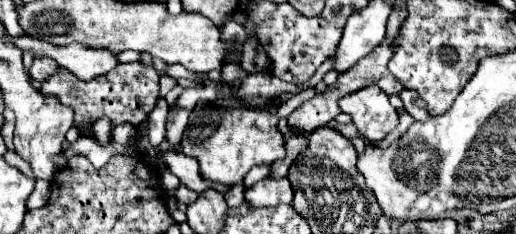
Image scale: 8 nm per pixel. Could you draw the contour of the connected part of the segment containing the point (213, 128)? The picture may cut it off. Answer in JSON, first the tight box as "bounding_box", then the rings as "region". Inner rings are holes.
{"bounding_box":[181,101,285,185],"region":[[[199,101],[183,133],[181,149],[201,165],[201,175],[211,181],[235,185],[243,181],[255,165],[271,165],[285,157],[285,139],[277,129],[277,115],[253,109],[241,109],[233,105],[219,105],[217,101]]]}

